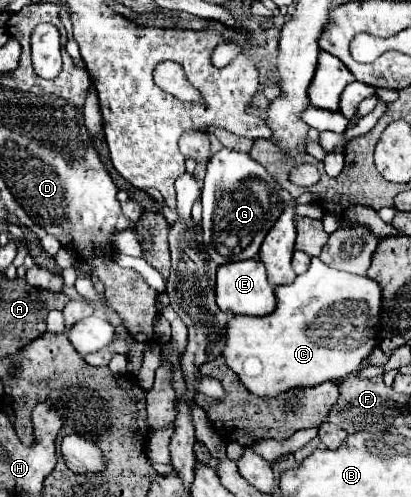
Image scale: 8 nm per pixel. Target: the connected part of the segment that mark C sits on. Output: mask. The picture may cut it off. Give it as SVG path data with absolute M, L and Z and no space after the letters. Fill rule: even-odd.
M313 258L305 274L299 274L291 284L275 286L275 296L277 308L271 316L233 316L227 328L227 346L223 356L227 366L239 374L249 392L257 396L277 396L287 388L317 386L327 380L335 382L357 372L361 364L365 364L367 356L375 350L383 302L383 288L379 288L375 280L327 268L327 264L323 264L319 258Z

